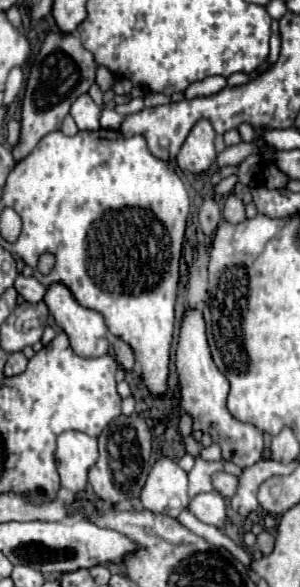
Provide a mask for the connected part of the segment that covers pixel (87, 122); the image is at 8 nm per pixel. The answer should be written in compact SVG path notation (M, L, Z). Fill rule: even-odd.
M81 95L73 105L71 105L71 117L75 119L77 127L83 131L97 131L99 129L99 115L101 109L93 103L89 95Z

